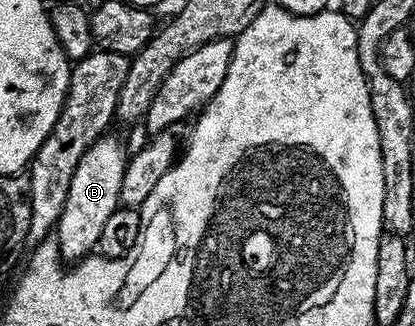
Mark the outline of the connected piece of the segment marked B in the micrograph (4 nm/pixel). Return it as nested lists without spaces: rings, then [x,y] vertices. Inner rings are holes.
[[[111,137],[98,138],[89,148],[89,152],[81,156],[77,172],[73,172],[73,181],[69,185],[68,196],[57,225],[59,253],[64,259],[78,260],[88,257],[98,247],[101,231],[104,230],[109,216],[120,209],[121,180],[125,180],[129,150],[123,147],[121,139]]]

